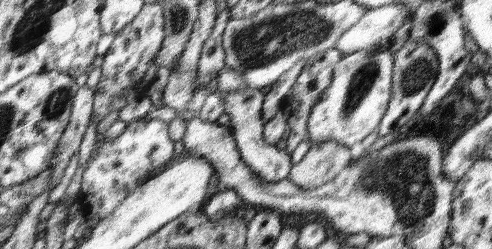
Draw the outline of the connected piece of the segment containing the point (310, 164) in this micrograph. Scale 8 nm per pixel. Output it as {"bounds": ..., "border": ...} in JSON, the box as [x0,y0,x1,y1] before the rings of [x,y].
{"bounds":[287,140,351,189],"border":[[[335,140],[313,144],[302,161],[293,164],[287,179],[302,189],[316,189],[332,181],[351,159],[350,147]]]}

